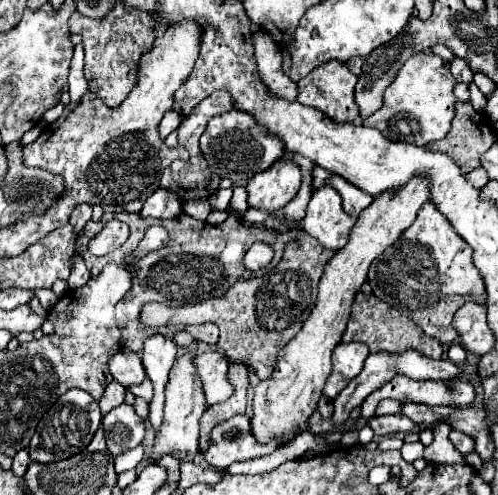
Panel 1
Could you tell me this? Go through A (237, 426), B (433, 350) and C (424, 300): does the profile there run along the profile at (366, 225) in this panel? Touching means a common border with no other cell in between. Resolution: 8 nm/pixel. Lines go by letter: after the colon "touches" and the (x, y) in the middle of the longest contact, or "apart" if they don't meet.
A: touches (255, 437)
B: touches (350, 316)
C: touches (398, 239)

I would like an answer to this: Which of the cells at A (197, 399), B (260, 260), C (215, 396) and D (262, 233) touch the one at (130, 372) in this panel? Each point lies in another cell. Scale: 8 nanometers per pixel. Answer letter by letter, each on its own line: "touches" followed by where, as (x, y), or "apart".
A: apart
B: apart
C: apart
D: touches (131, 350)

